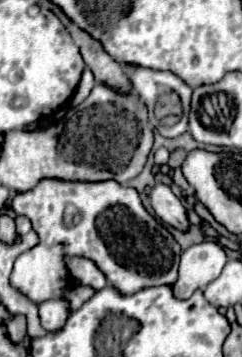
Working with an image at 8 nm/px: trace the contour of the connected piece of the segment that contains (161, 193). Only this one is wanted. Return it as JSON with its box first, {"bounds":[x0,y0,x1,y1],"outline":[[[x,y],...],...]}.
{"bounds":[151,183,189,231],"outline":[[[157,183],[151,191],[151,205],[153,211],[157,213],[157,217],[165,223],[169,223],[171,227],[179,229],[179,231],[189,231],[189,219],[187,219],[187,211],[183,207],[183,203],[173,195],[173,191],[163,185]]]}

